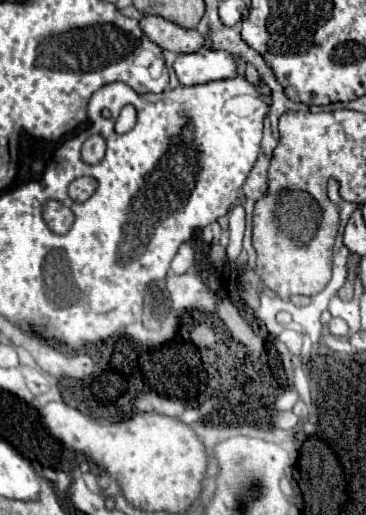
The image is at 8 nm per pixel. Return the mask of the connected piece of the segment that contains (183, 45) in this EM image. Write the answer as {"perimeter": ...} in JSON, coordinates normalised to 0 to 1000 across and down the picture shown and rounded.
{"perimeter":[[[396,33],[385,41],[391,64],[440,95],[478,103],[533,103],[560,91],[560,68],[538,56],[500,56],[445,33]]]}

